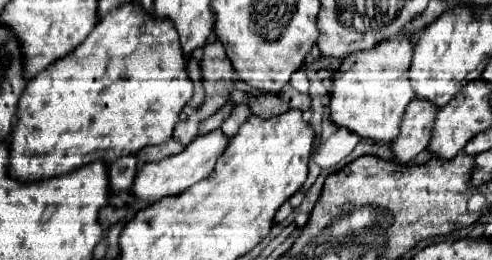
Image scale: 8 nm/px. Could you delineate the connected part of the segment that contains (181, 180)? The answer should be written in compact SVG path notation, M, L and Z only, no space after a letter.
M215 129L215 131L207 133L207 135L197 135L179 155L165 157L159 163L145 163L139 169L137 177L135 177L135 183L131 187L131 193L137 199L145 199L145 201L151 201L153 203L153 201L159 201L165 195L177 195L177 193L189 189L199 179L211 175L217 159L221 157L221 153L225 151L225 147L227 147L229 141L231 139L221 129Z

